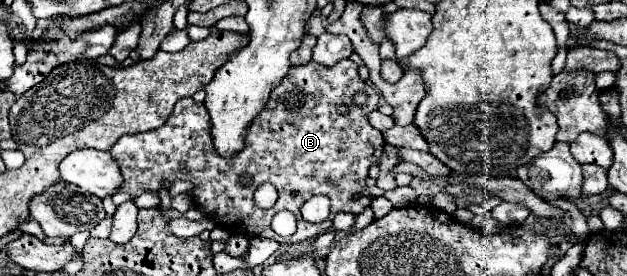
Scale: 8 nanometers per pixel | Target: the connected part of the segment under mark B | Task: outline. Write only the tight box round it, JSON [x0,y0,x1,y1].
[109,59,385,245]

